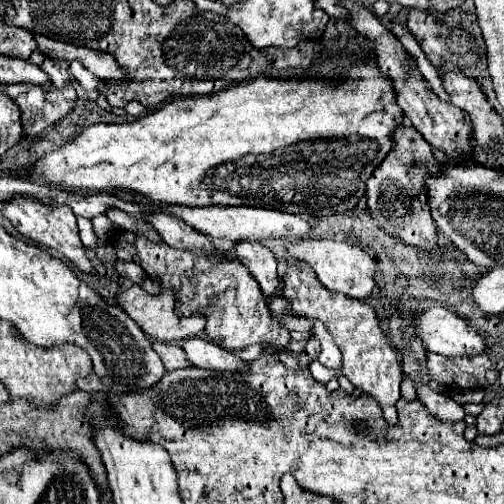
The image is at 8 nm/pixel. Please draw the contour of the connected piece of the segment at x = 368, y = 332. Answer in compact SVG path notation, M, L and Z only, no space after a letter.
M294 265L288 269L284 277L284 299L288 301L294 315L302 315L308 319L318 319L326 325L326 329L332 333L334 343L338 345L342 353L342 375L362 393L372 395L380 407L382 415L388 425L396 425L398 413L396 413L396 401L400 399L400 381L402 381L402 369L398 355L390 343L390 339L382 333L376 313L370 305L358 299L348 299L346 295L324 291L324 287L318 283L314 271L306 265Z

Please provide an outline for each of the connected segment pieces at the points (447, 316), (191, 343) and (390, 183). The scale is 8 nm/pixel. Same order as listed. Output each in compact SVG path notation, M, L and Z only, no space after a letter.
M428 309L416 319L418 337L426 349L444 357L478 355L486 351L484 339L464 319L448 309Z
M198 337L186 339L182 341L182 349L194 367L202 367L210 371L232 371L232 373L246 371L246 363L240 357L220 349L208 339L198 339Z
M398 127L394 133L394 141L396 147L386 155L386 159L376 167L376 171L370 175L370 179L366 181L366 203L368 203L368 211L372 215L372 219L376 221L376 225L390 237L402 239L408 245L414 245L418 249L424 251L434 251L438 247L438 229L434 219L430 217L430 207L428 207L428 195L424 191L424 175L432 175L432 171L436 169L436 163L442 163L434 157L432 147L424 141L424 137L414 129L414 127Z

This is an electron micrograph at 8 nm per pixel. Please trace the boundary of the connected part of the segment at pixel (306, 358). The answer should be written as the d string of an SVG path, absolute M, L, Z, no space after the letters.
M312 337L312 339L308 339L308 343L306 343L306 349L298 355L298 361L300 361L300 365L302 367L306 367L308 363L312 363L316 357L318 357L318 353L320 353L320 343Z

